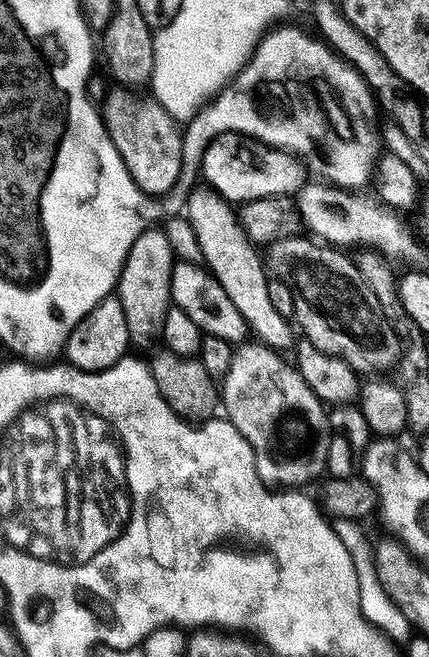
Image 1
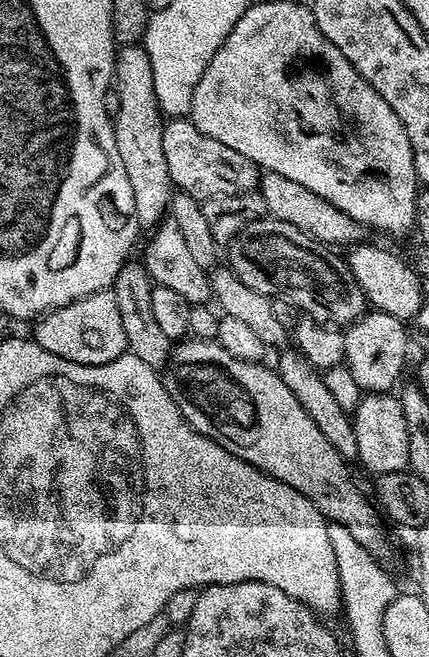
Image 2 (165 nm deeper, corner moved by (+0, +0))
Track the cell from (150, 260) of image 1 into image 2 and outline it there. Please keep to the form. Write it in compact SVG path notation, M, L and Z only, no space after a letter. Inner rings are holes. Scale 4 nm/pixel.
M140 44L121 47L116 53L114 69L114 142L121 155L122 166L134 190L136 223L141 229L155 229L169 215L174 185L169 176L162 149L166 117L160 111L154 94L154 70L150 58ZM116 96L116 104L115 104Z

